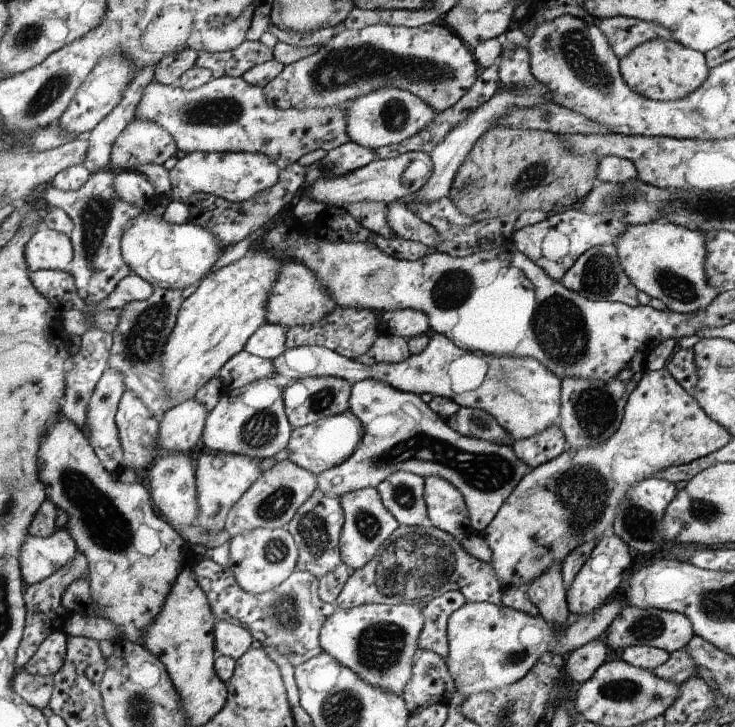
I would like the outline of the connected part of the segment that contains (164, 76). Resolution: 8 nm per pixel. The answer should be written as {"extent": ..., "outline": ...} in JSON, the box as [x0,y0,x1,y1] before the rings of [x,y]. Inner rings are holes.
{"extent":[156,50,199,85],"outline":[[[183,50],[183,52],[168,54],[156,65],[156,80],[166,85],[177,85],[179,78],[187,70],[196,66],[199,55],[199,52],[195,52],[195,50]]]}

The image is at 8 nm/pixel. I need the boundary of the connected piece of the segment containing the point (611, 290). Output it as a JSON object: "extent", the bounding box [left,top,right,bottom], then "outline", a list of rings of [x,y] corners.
{"extent":[562,244,641,307],"outline":[[[615,244],[597,245],[590,248],[579,260],[570,268],[570,272],[563,277],[562,283],[589,300],[594,301],[619,301],[623,304],[636,307],[641,305],[638,298],[638,288],[629,280],[629,275],[621,266],[621,260],[617,256]]]}

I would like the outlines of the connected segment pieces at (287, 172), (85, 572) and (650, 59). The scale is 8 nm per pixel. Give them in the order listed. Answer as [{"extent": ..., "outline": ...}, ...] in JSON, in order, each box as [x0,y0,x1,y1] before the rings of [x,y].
[{"extent":[186,162,311,250],"outline":[[[295,162],[289,168],[280,170],[279,182],[275,186],[245,202],[229,202],[225,198],[207,193],[193,194],[186,201],[187,206],[189,206],[189,222],[203,226],[203,228],[207,228],[211,232],[221,233],[222,237],[224,237],[222,247],[225,250],[227,246],[233,246],[233,244],[245,240],[249,234],[263,228],[286,206],[293,205],[297,192],[307,185],[305,173],[309,172],[309,168],[311,168],[311,165],[301,166],[298,162]]]},{"extent":[17,552,89,670],"outline":[[[79,552],[71,564],[66,564],[63,568],[55,571],[51,578],[46,578],[43,582],[35,583],[35,586],[28,585],[26,587],[26,607],[28,615],[26,618],[26,628],[22,644],[19,645],[17,653],[17,670],[24,670],[24,666],[33,658],[33,655],[39,650],[39,646],[51,636],[54,632],[65,631],[71,612],[63,606],[63,594],[67,592],[67,588],[81,578],[89,578],[89,560],[85,554]]]},{"extent":[621,38,709,101],"outline":[[[657,38],[642,43],[631,54],[621,58],[622,74],[631,90],[653,100],[676,101],[687,96],[706,80],[709,73],[705,54],[684,47],[674,39]]]}]

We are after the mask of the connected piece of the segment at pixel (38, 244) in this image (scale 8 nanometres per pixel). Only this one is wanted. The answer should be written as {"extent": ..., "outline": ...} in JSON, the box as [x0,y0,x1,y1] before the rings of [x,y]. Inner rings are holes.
{"extent":[25,228,75,271],"outline":[[[40,228],[25,248],[25,260],[30,271],[41,269],[69,270],[75,249],[70,235],[54,228]]]}

